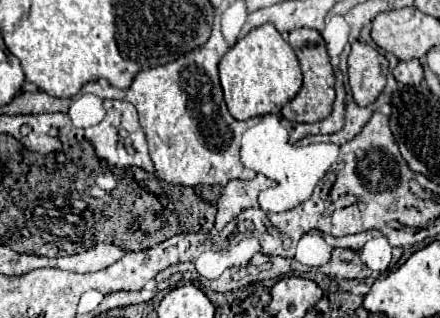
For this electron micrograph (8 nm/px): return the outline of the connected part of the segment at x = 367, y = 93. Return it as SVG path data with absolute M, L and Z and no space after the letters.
M355 41L349 53L349 87L357 105L369 105L385 87L387 59L371 45Z

